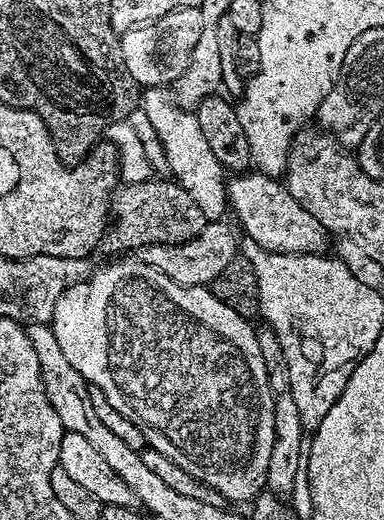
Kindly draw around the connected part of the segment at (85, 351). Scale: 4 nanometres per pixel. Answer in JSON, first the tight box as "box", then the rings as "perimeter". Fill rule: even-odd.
{"box":[50,255,274,502],"perimeter":[[[128,255],[123,259],[112,259],[109,265],[95,270],[92,276],[74,282],[65,289],[54,307],[54,315],[50,328],[58,339],[58,347],[62,347],[62,355],[70,359],[70,367],[84,376],[89,385],[98,387],[110,399],[110,407],[122,411],[126,419],[130,419],[139,427],[146,438],[147,444],[158,450],[166,459],[178,463],[184,471],[198,478],[201,485],[207,485],[215,493],[220,493],[225,502],[251,502],[260,496],[268,484],[268,468],[270,467],[270,450],[274,448],[274,403],[272,389],[268,386],[266,363],[262,359],[262,351],[258,347],[257,330],[251,329],[249,322],[238,311],[230,311],[222,299],[212,294],[211,288],[202,285],[179,285],[174,283],[162,271],[158,271],[145,261]]]}

